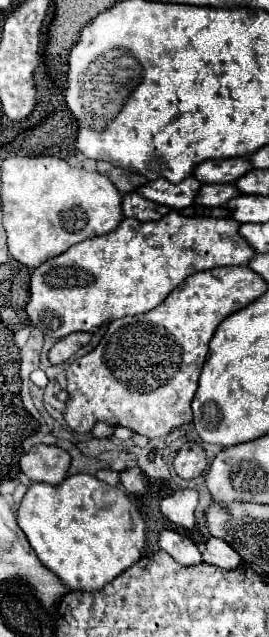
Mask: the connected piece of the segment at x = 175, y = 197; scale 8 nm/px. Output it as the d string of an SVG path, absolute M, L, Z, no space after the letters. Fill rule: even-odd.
M187 177L177 185L173 185L165 179L157 179L157 181L149 181L147 185L139 187L137 193L159 205L167 205L169 209L181 211L193 203L199 187L201 187L201 183L195 177Z

